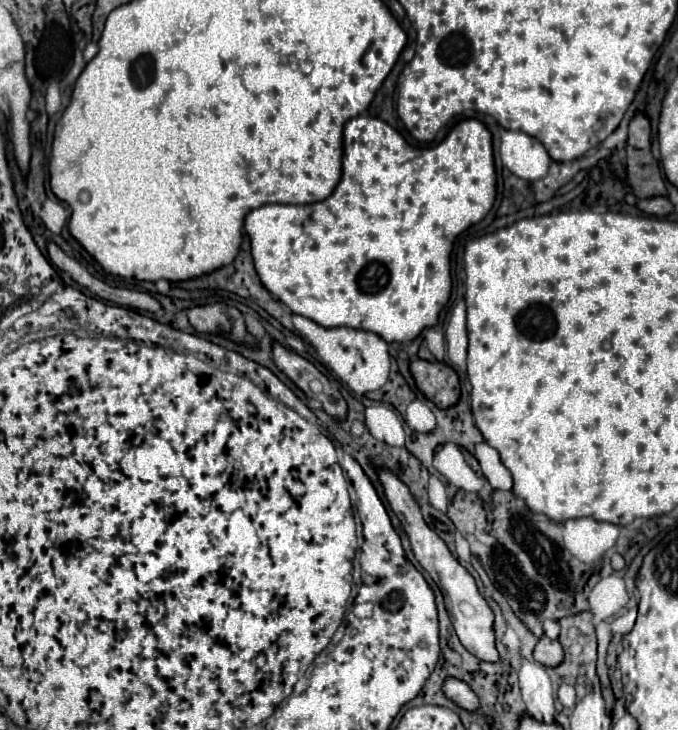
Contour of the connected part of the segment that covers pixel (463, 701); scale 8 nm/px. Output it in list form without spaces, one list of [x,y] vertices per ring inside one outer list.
[[[448,678],[444,682],[444,692],[450,700],[454,700],[458,706],[466,708],[466,710],[478,710],[480,702],[476,698],[476,694],[470,690],[470,686],[466,686],[464,682],[456,680],[456,678]]]

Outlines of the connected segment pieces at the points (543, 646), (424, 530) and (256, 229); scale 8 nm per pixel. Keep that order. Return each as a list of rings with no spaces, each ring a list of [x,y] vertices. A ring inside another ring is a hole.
[[[542,636],[534,648],[534,660],[538,660],[544,666],[558,666],[564,658],[562,646],[558,640],[550,640],[546,636]]]
[[[382,468],[378,472],[380,476],[380,482],[384,484],[384,490],[386,490],[386,498],[394,510],[394,514],[400,518],[400,524],[404,526],[408,538],[410,538],[410,544],[412,544],[412,550],[414,550],[414,556],[416,560],[420,562],[420,566],[432,576],[432,580],[438,584],[438,588],[442,590],[444,594],[444,604],[446,604],[446,610],[450,614],[450,620],[452,620],[452,626],[460,638],[460,642],[464,644],[464,648],[474,654],[478,660],[482,662],[498,662],[500,654],[496,650],[496,634],[494,634],[494,612],[492,608],[488,606],[488,602],[484,600],[484,596],[480,594],[478,586],[476,586],[476,580],[472,578],[472,574],[452,556],[452,552],[448,550],[448,546],[444,544],[444,540],[424,522],[422,518],[422,512],[416,504],[416,500],[412,498],[412,494],[408,492],[408,488],[386,468]]]
[[[356,116],[348,120],[344,126],[344,164],[342,164],[342,180],[336,186],[334,194],[322,202],[316,204],[304,204],[304,206],[290,206],[290,204],[266,204],[262,208],[252,210],[246,216],[244,228],[250,236],[252,244],[252,258],[256,272],[262,280],[262,284],[280,298],[294,314],[302,314],[310,320],[314,320],[320,326],[336,328],[336,326],[348,326],[358,330],[368,330],[380,334],[386,342],[406,342],[420,336],[424,328],[436,326],[438,316],[442,308],[450,300],[452,292],[452,274],[450,274],[450,254],[454,240],[460,232],[468,230],[470,226],[478,224],[492,208],[496,200],[496,168],[494,168],[494,150],[492,150],[492,134],[480,120],[464,120],[434,148],[412,148],[406,144],[406,140],[384,120],[372,118],[372,116]]]

